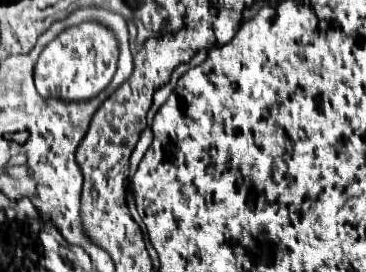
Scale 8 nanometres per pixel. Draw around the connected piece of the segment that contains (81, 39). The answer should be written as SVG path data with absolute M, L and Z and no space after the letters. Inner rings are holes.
M88 20L62 30L40 54L34 68L34 82L44 98L90 100L98 96L112 80L118 62L118 42L110 28Z

